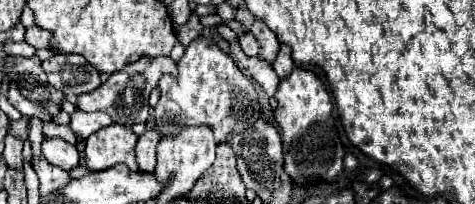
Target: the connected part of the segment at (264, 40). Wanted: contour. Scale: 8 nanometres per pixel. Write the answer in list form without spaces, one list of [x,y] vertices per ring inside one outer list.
[[[254,20],[250,32],[254,34],[254,38],[256,38],[258,44],[260,44],[260,54],[258,54],[258,58],[262,58],[264,62],[270,62],[270,64],[272,64],[274,58],[276,58],[276,54],[278,54],[278,50],[280,50],[280,44],[278,44],[276,34],[274,34],[264,22],[258,22],[258,20]]]

